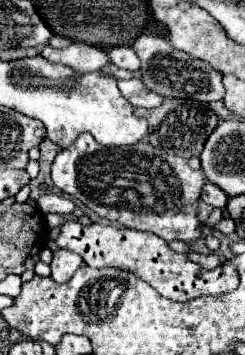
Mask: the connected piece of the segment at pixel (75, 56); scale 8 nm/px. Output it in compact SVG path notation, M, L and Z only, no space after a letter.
M72 42L64 50L56 50L56 48L46 46L42 50L42 56L52 64L62 64L62 66L72 68L78 74L96 72L96 70L102 70L104 66L110 64L110 56L106 50L102 50L98 46L84 44L84 42Z

